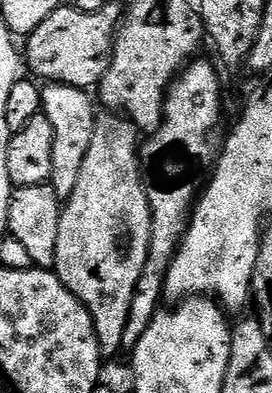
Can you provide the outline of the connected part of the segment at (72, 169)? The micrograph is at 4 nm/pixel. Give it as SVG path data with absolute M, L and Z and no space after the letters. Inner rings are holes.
M61 82L45 85L40 92L40 101L42 112L50 122L50 128L54 130L54 168L50 185L59 198L66 200L70 192L74 192L74 184L78 184L78 172L82 172L86 151L89 150L90 140L94 137L98 106L89 91L79 90Z

